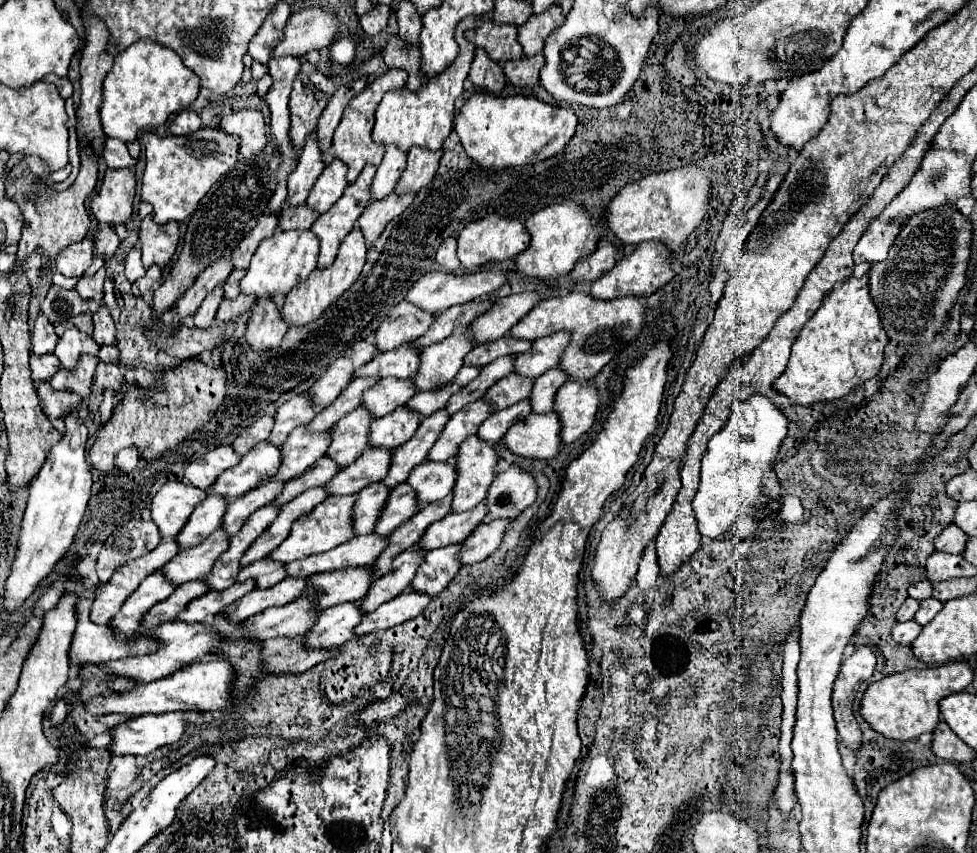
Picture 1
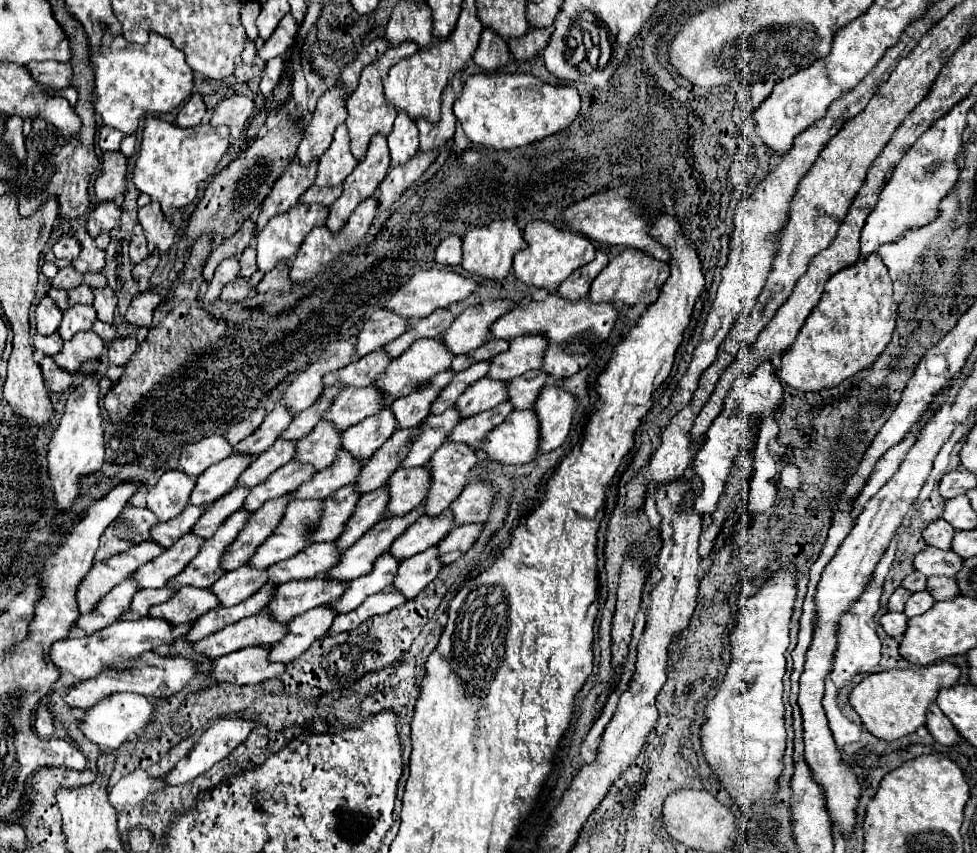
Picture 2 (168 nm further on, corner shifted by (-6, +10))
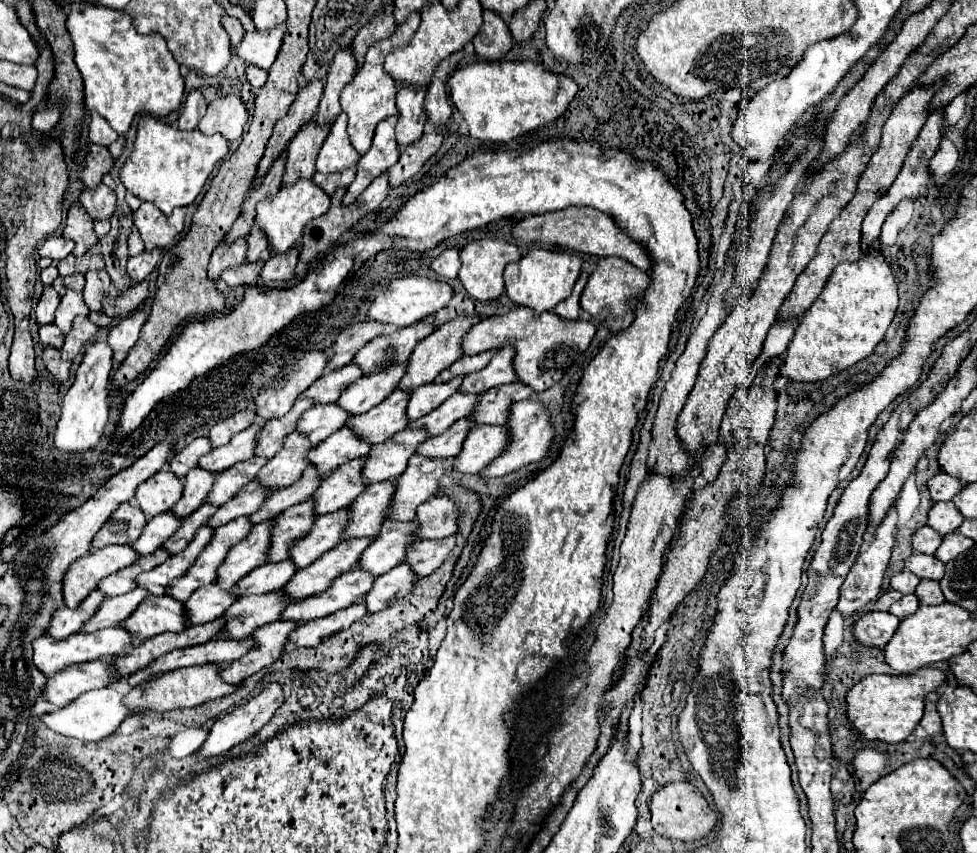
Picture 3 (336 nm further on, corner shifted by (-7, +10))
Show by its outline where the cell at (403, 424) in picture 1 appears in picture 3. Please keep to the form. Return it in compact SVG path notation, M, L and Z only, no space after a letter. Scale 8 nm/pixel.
M341 427L331 437L327 437L325 441L311 449L309 463L319 471L319 477L323 477L329 475L339 465L343 465L345 461L367 455L369 449L371 449L369 443L361 441L351 429Z

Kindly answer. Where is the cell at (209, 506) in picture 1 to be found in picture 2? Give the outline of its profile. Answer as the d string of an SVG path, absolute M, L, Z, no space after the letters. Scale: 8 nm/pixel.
M188 505L184 509L184 513L180 513L180 517L166 521L166 523L158 523L152 527L152 541L160 543L162 547L172 545L172 541L176 541L176 537L182 537L184 533L190 533L192 525L196 525L196 521L204 515L206 507L198 507L198 505Z

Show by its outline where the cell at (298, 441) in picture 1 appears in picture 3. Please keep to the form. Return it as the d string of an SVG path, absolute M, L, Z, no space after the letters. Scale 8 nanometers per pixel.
M251 457L249 461L241 461L221 473L217 473L217 481L213 483L213 489L209 491L209 497L205 499L205 503L211 505L223 505L225 501L229 501L231 497L235 497L235 493L249 481L255 479L255 473L267 463L267 459L263 457Z

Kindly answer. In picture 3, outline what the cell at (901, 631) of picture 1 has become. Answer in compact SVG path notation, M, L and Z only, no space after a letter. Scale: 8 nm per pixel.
M869 611L863 613L855 623L853 623L853 635L855 641L861 643L863 647L883 647L889 637L899 627L899 619L891 613L881 613L881 611Z

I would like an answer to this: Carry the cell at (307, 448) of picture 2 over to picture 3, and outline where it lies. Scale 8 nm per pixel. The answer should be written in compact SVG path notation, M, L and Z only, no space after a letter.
M289 433L289 437L285 437L285 445L281 447L281 451L265 463L265 467L261 469L261 473L257 473L255 479L269 491L277 491L295 483L301 477L303 469L309 467L309 449L311 445L305 435Z

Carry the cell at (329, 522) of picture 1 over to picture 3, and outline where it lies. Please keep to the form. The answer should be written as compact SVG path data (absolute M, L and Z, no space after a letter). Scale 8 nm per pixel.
M271 521L253 525L249 535L229 549L225 561L217 569L215 583L219 583L223 589L231 589L249 571L253 571L259 565L265 565L269 541L271 541Z

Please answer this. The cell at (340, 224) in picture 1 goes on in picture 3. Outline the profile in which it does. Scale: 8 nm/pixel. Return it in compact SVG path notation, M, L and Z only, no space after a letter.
M397 115L387 117L385 121L381 121L377 125L373 145L359 159L357 177L349 185L349 189L343 197L343 205L351 205L357 199L357 195L363 193L375 177L385 173L389 167L393 167L399 161L399 145L395 141L395 125L397 125Z

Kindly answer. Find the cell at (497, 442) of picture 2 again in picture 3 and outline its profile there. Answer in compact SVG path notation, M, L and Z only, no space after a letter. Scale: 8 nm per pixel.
M477 425L473 427L463 443L461 453L453 459L453 473L479 473L485 469L509 443L509 433L505 427Z

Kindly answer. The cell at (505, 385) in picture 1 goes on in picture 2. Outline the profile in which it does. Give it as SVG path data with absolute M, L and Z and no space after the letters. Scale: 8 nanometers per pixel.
M484 377L470 385L460 399L456 401L456 407L464 417L472 417L476 413L488 411L500 403L508 401L508 383L506 381L492 381L490 377Z

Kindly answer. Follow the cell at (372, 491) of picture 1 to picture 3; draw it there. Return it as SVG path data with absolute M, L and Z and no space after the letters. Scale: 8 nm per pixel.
M313 501L291 505L273 521L277 521L277 525L273 525L273 545L269 545L269 563L285 561L293 541L303 537L311 529L315 521Z

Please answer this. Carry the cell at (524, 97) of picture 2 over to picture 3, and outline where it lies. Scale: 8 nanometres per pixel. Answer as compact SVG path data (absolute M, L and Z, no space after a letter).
M475 61L451 73L449 95L463 113L469 133L481 141L511 141L561 117L577 93L571 77L551 73L533 61Z

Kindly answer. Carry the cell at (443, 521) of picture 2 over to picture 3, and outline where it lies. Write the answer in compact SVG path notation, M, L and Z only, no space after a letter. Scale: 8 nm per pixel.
M383 521L379 533L371 541L371 545L361 553L357 569L365 569L375 577L391 571L405 559L407 547L415 541L413 531L417 529L415 521Z

